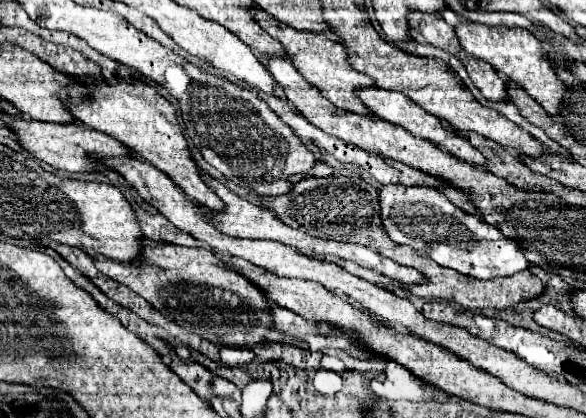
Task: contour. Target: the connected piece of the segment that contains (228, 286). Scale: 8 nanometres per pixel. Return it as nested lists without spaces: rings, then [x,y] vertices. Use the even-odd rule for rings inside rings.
[[[163,244],[163,246],[143,246],[141,248],[141,262],[137,264],[125,264],[125,262],[111,262],[109,258],[95,258],[97,270],[101,274],[129,286],[135,294],[143,296],[155,310],[161,310],[167,320],[173,320],[175,324],[187,328],[193,334],[199,334],[201,338],[219,344],[219,346],[253,346],[261,344],[263,336],[273,328],[273,318],[267,310],[267,298],[257,286],[253,286],[245,276],[227,270],[219,258],[211,254],[207,248],[185,248],[175,244]]]

